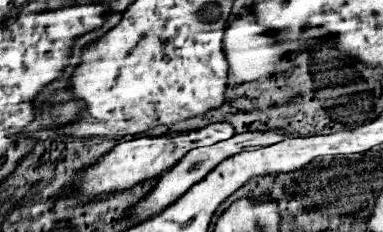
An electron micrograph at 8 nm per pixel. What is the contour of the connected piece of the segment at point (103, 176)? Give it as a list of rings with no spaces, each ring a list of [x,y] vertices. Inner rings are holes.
[[[215,123],[201,131],[191,133],[179,133],[179,135],[163,135],[163,137],[135,137],[121,141],[115,145],[109,153],[103,153],[93,165],[87,165],[85,169],[79,169],[75,173],[75,183],[67,191],[77,197],[101,197],[107,193],[119,193],[125,189],[131,189],[139,181],[149,181],[171,169],[179,159],[183,159],[185,153],[199,147],[215,145],[217,141],[225,141],[233,135],[233,127],[229,123]]]

